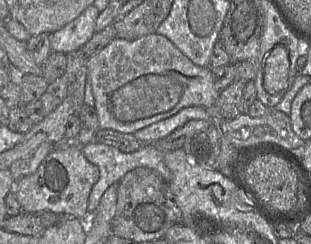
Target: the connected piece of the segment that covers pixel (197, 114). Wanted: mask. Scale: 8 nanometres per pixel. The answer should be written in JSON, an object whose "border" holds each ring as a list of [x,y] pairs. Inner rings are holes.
{"border":[[[190,106],[181,109],[178,113],[169,118],[155,122],[133,134],[136,139],[143,143],[150,143],[150,145],[153,145],[155,141],[170,135],[177,128],[193,119],[211,120],[206,108]]]}

